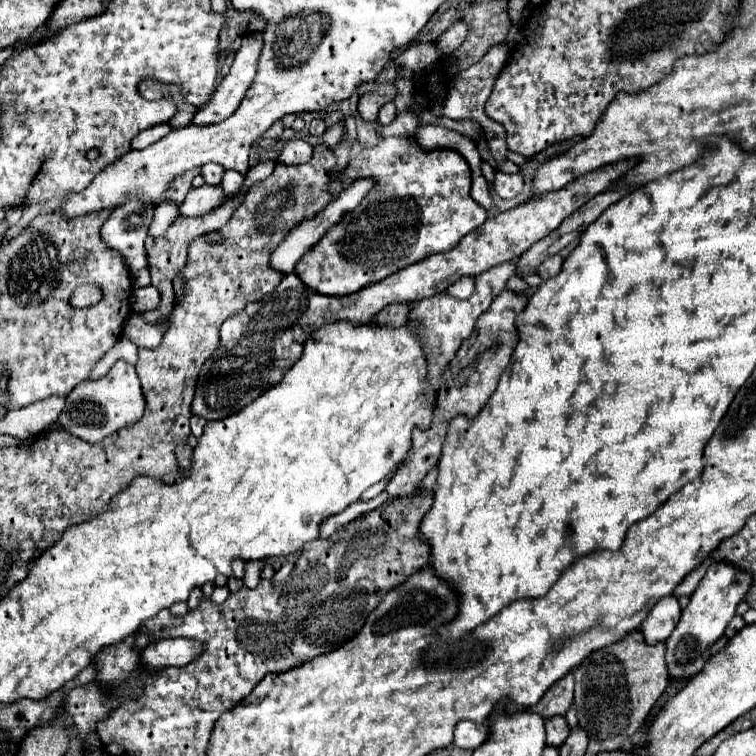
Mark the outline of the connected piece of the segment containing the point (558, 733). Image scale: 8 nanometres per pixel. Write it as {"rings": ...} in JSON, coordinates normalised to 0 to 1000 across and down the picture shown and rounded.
{"rings":[[[728,950],[722,952],[722,971],[725,971],[725,987],[743,987],[743,981],[751,976],[751,955],[749,950]]]}

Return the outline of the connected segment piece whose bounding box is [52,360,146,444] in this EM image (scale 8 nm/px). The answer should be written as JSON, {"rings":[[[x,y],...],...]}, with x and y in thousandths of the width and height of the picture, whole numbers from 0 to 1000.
{"rings":[[[156,476],[138,500],[106,505],[93,519],[93,524],[87,526],[87,537],[79,545],[74,561],[69,561],[69,566],[77,563],[119,587],[127,587],[135,579],[183,558],[190,548],[190,540],[193,540],[193,526],[188,521],[188,511],[177,484],[169,481],[167,476]]]}

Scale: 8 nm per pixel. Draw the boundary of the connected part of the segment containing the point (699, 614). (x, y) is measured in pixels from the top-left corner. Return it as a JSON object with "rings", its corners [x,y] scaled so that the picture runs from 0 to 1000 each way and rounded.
{"rings":[[[942,743],[934,762],[913,788],[913,799],[902,807],[899,823],[894,825],[892,836],[881,847],[881,878],[886,897],[902,899],[923,892],[934,873],[939,870],[942,852],[958,839],[963,823],[974,812],[974,802],[984,794],[989,778],[992,778],[995,762],[989,757],[981,757],[971,749],[963,749],[960,743]]]}

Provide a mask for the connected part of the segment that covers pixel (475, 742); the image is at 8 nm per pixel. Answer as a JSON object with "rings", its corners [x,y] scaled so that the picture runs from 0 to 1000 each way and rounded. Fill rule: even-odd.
{"rings":[[[606,955],[601,966],[601,987],[606,989],[632,989],[638,981],[643,981],[648,974],[648,960],[646,958],[632,958],[632,955]]]}

